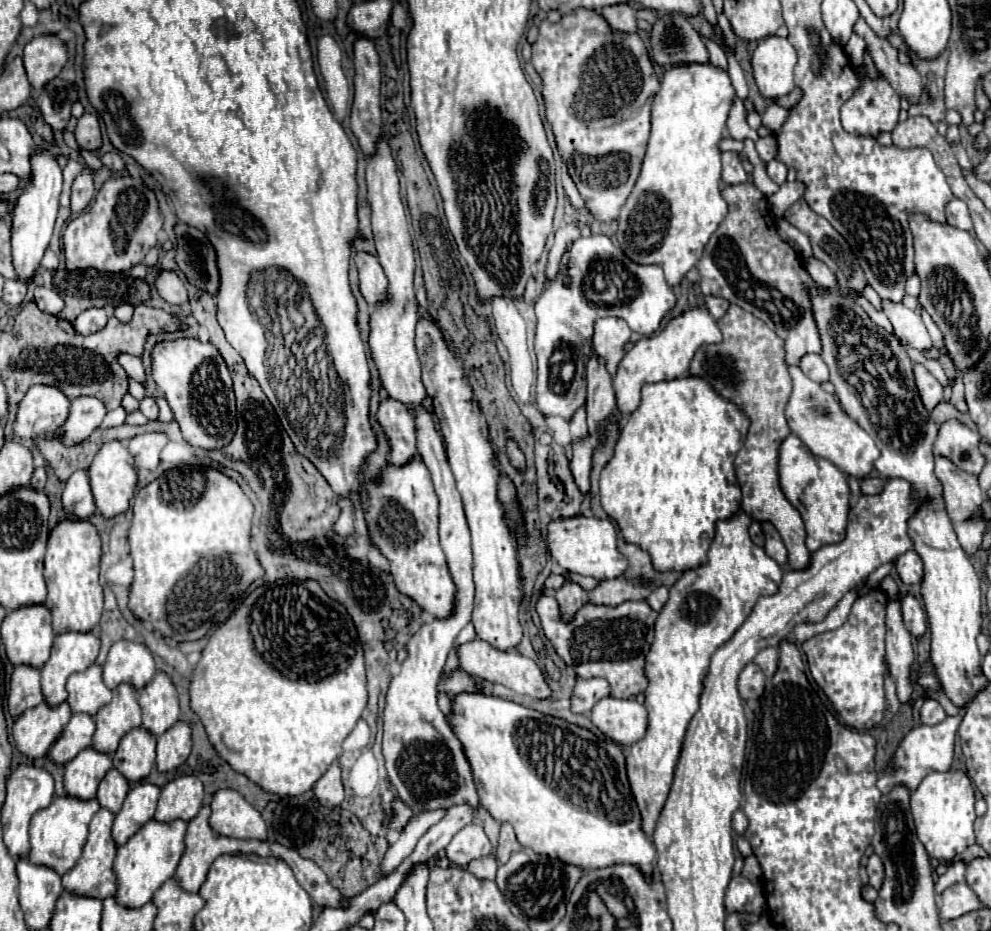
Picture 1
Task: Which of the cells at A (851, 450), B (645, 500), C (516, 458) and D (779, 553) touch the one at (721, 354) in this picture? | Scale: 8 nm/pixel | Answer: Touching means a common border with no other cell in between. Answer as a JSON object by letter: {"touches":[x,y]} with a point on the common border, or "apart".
{"A":{"touches":[788,400]},"B":{"touches":[747,429]},"C":"apart","D":{"touches":[781,539]}}

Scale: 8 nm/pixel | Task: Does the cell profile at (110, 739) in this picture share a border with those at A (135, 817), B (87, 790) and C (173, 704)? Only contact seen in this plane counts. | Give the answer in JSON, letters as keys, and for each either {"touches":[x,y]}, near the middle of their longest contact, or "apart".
{"A":"apart","B":{"touches":[101,750]},"C":{"touches":[139,706]}}

